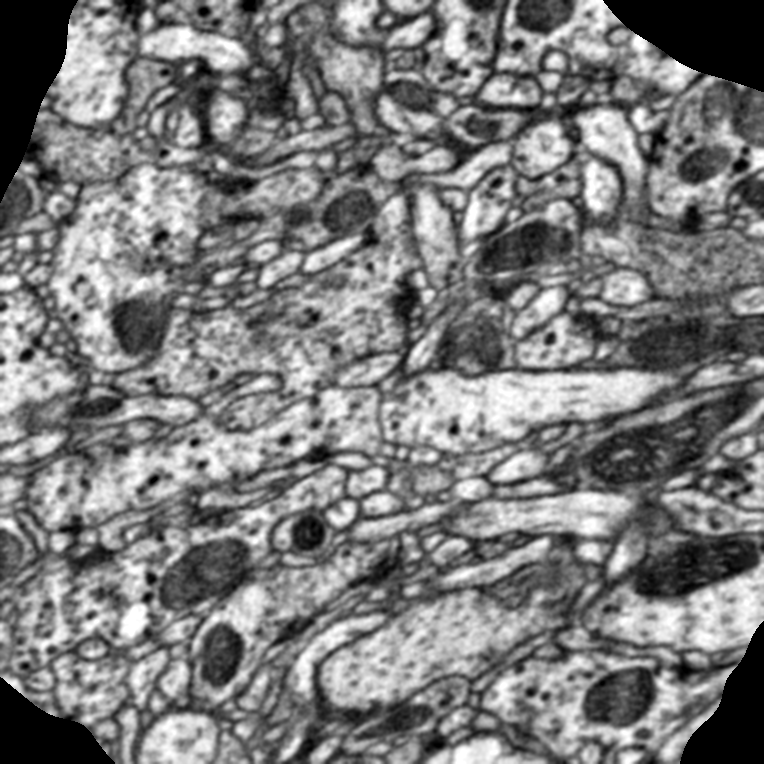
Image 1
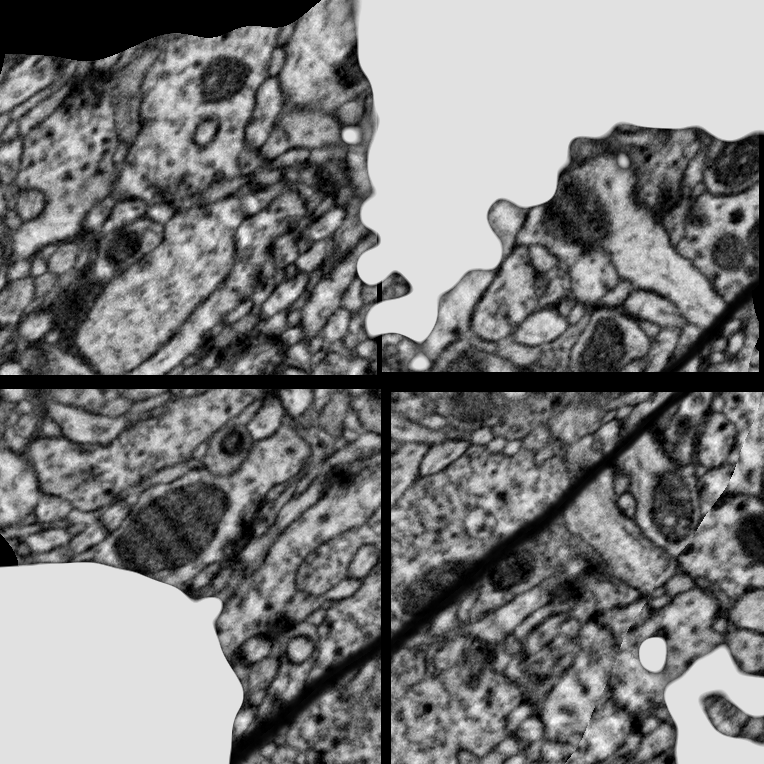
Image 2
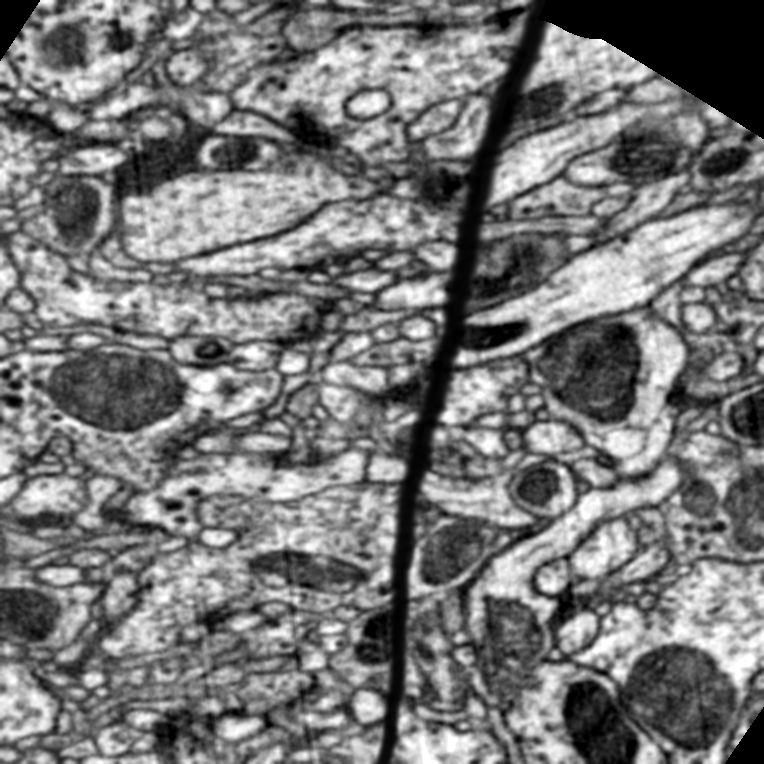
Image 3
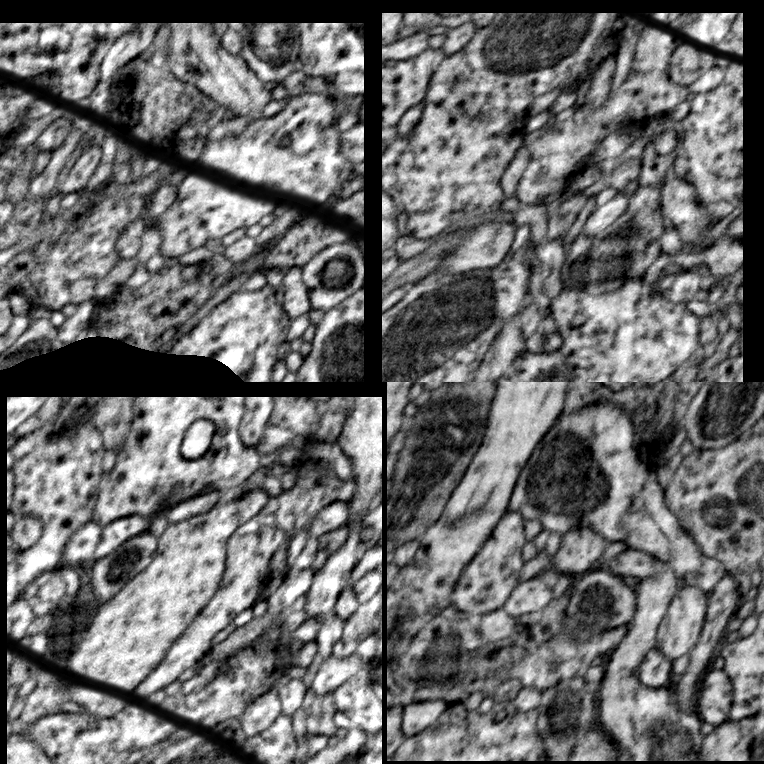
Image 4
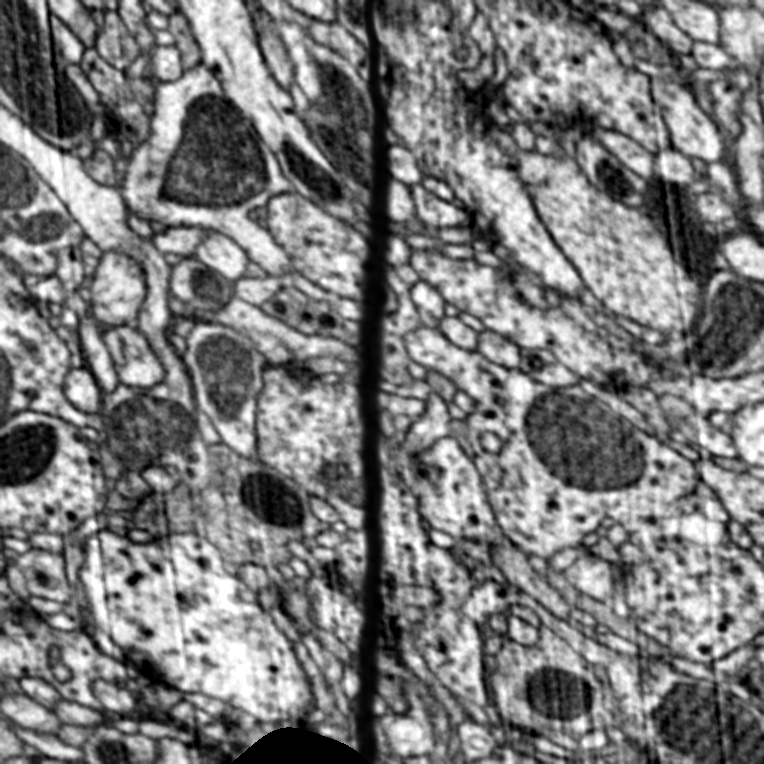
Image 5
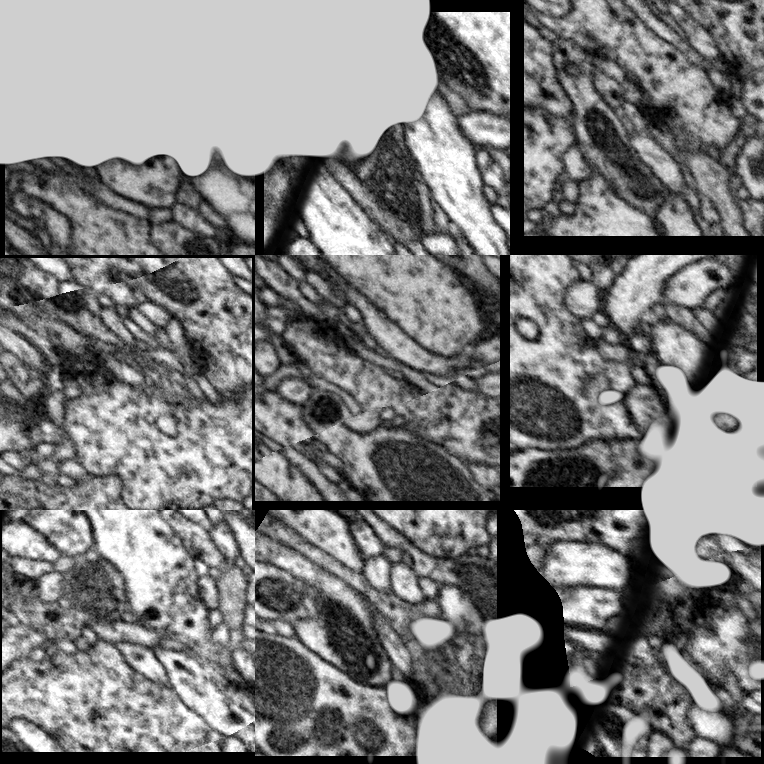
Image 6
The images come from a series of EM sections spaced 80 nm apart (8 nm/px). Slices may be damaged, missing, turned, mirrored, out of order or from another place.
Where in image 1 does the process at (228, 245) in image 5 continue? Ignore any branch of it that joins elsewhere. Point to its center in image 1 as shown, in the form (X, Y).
(626, 287)

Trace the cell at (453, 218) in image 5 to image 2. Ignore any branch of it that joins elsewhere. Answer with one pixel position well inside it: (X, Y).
(285, 295)

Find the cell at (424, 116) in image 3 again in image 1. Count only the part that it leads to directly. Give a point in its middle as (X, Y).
(575, 638)

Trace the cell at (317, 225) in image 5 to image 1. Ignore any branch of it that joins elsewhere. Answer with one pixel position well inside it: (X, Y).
(565, 342)

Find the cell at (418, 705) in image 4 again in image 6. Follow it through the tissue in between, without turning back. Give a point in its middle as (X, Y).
(142, 659)

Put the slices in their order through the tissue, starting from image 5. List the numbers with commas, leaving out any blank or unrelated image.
5, 3, 4, 2, 6, 1

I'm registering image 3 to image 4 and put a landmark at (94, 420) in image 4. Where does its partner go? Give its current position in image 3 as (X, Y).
(292, 24)

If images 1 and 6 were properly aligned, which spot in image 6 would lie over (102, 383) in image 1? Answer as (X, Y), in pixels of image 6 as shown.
(578, 133)

